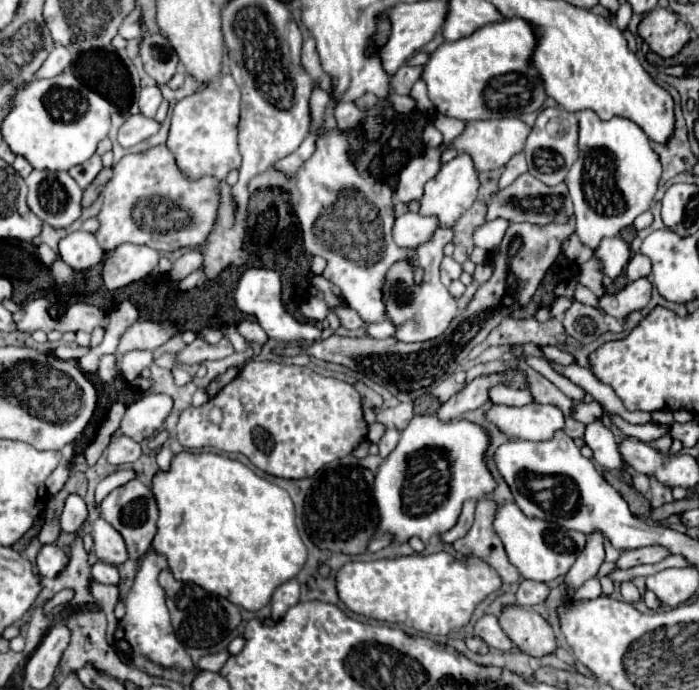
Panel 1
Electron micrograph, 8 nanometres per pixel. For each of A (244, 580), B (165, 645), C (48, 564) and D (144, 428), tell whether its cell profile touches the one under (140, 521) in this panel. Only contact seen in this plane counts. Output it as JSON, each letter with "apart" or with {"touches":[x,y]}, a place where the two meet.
{"A":{"touches":[158,515]},"B":{"touches":[145,554]},"C":"apart","D":"apart"}

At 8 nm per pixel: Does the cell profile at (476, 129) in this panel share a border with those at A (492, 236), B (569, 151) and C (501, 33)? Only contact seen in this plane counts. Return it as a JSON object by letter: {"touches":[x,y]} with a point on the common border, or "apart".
{"A":"apart","B":{"touches":[527,136]},"C":{"touches":[493,118]}}

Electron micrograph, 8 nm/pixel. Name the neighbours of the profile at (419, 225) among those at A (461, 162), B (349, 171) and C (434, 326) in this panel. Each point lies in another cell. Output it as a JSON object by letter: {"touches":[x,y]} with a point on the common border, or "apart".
{"A":{"touches":[429,216]},"B":{"touches":[392,237]},"C":{"touches":[426,240]}}

